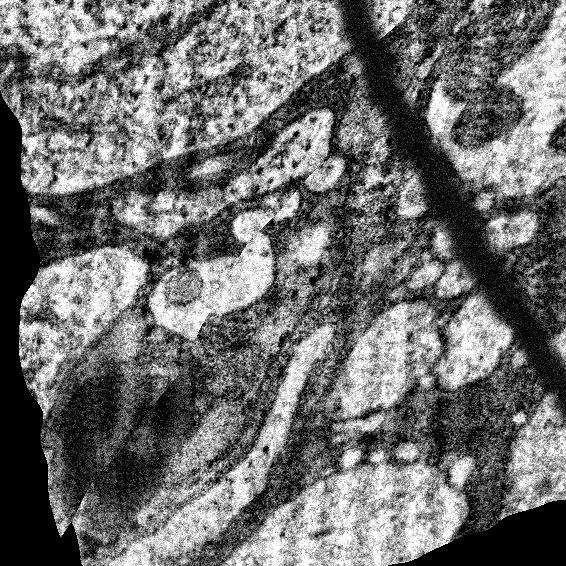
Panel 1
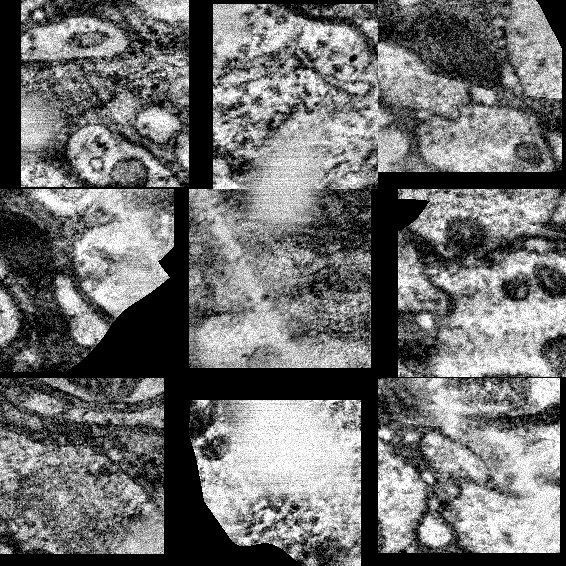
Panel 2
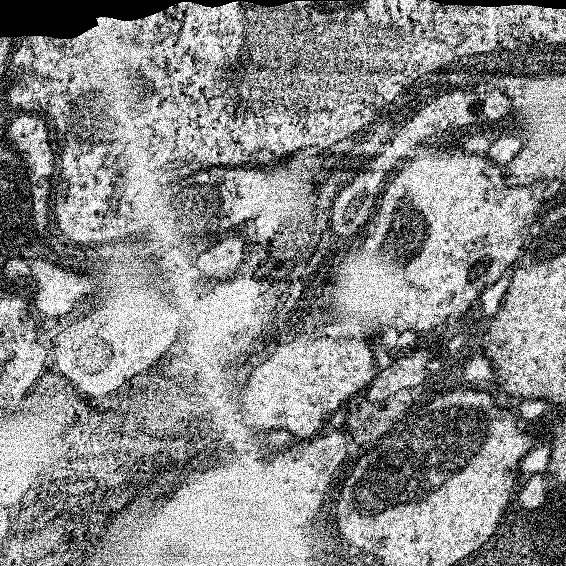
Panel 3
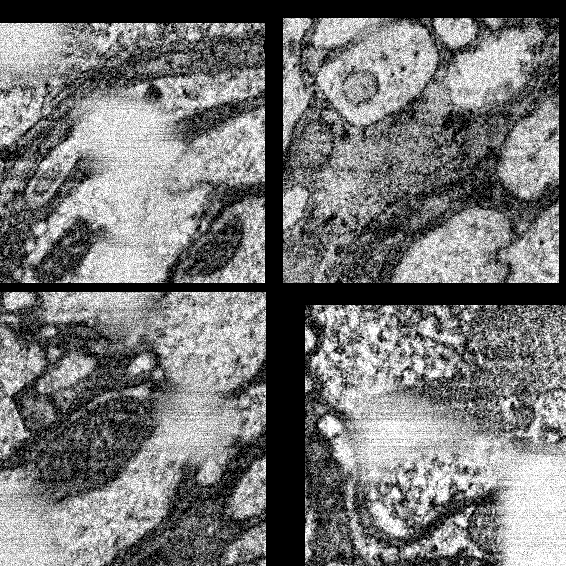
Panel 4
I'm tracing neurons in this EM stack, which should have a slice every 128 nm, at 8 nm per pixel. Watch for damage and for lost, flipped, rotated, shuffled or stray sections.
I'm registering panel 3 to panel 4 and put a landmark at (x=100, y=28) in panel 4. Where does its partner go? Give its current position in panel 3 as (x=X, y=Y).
(x=424, y=36)

